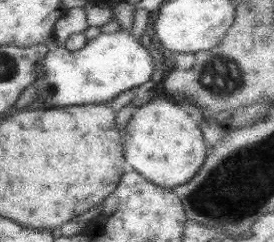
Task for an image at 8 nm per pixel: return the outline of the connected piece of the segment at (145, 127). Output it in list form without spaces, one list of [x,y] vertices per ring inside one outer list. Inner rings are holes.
[[[163,93],[134,110],[122,136],[125,161],[155,185],[172,189],[187,183],[208,155],[203,133],[197,123],[180,104],[174,103],[171,97]]]

